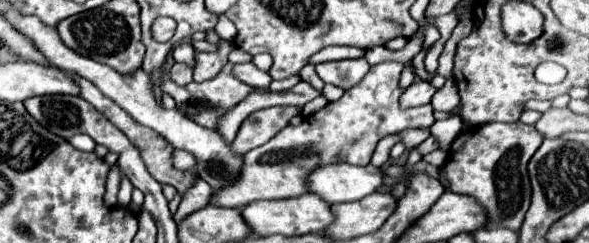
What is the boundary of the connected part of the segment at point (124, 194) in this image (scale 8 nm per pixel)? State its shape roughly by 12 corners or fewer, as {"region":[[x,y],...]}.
{"region":[[127,177],[121,181],[119,205],[127,207],[133,185]]}

